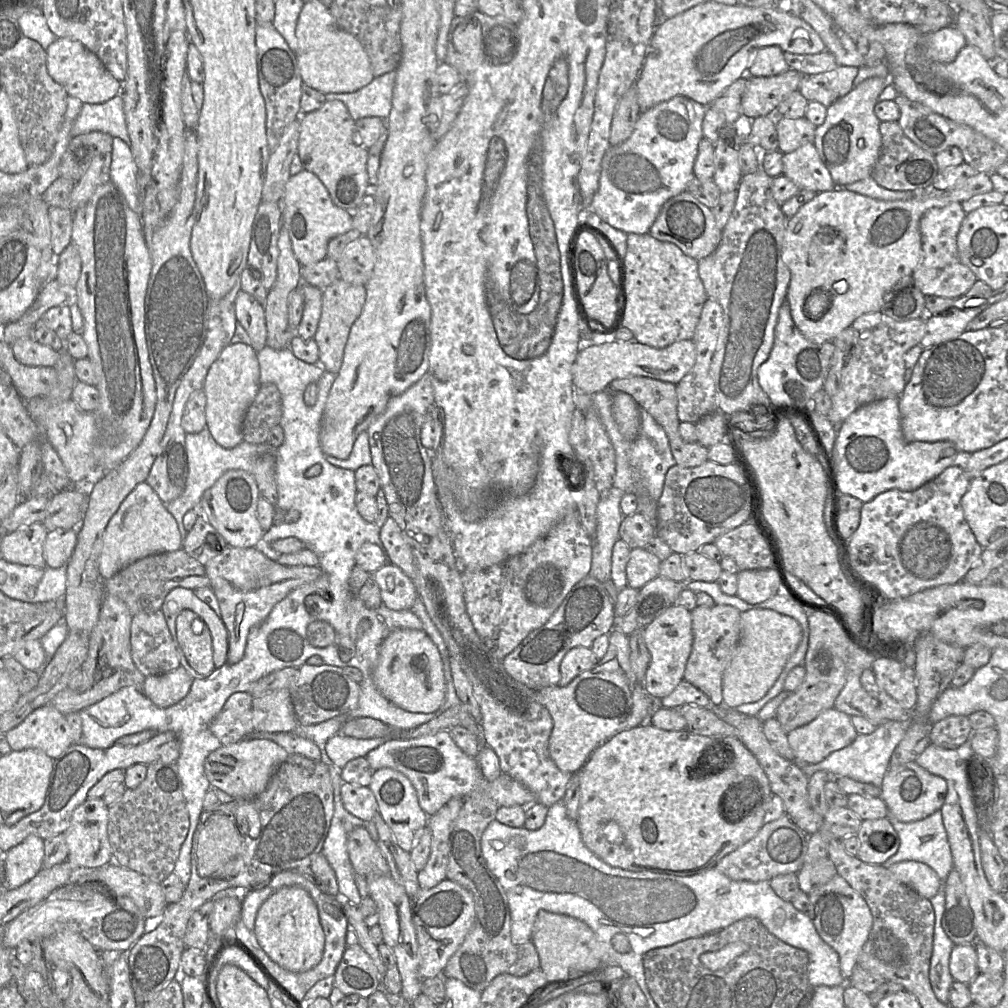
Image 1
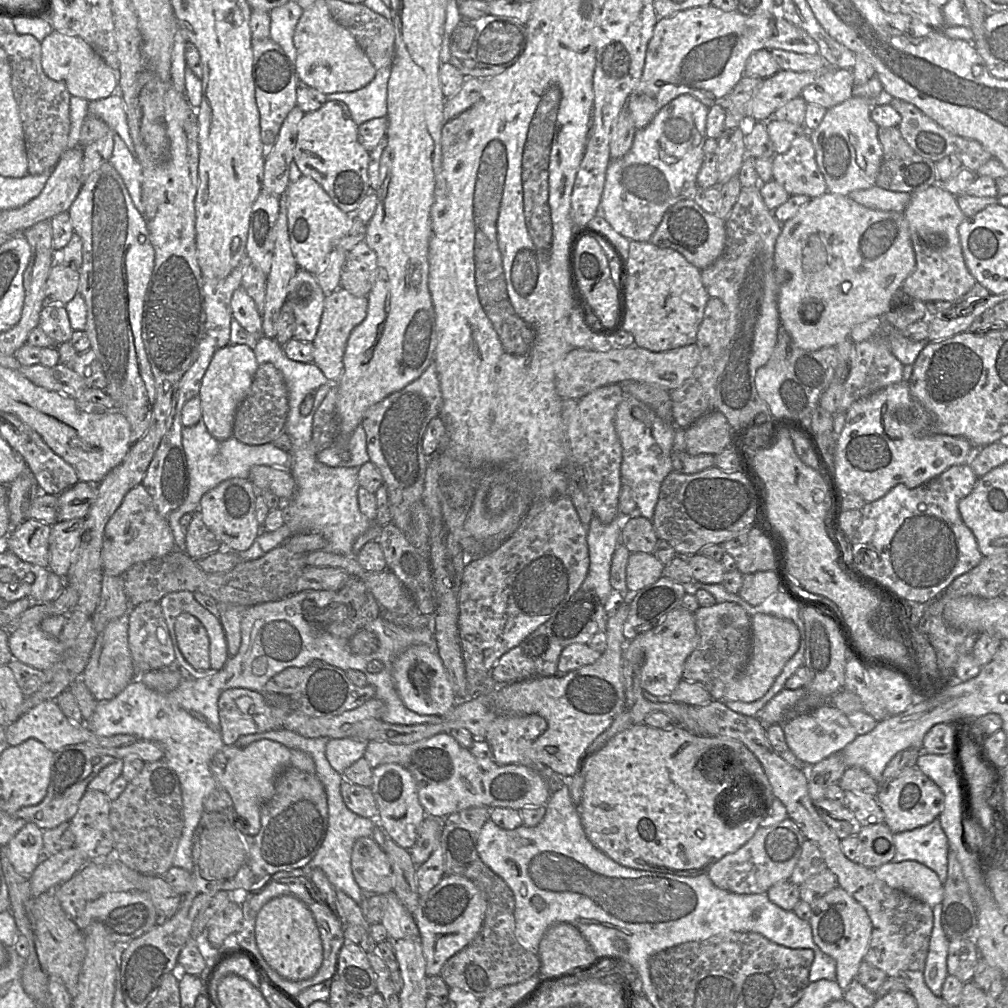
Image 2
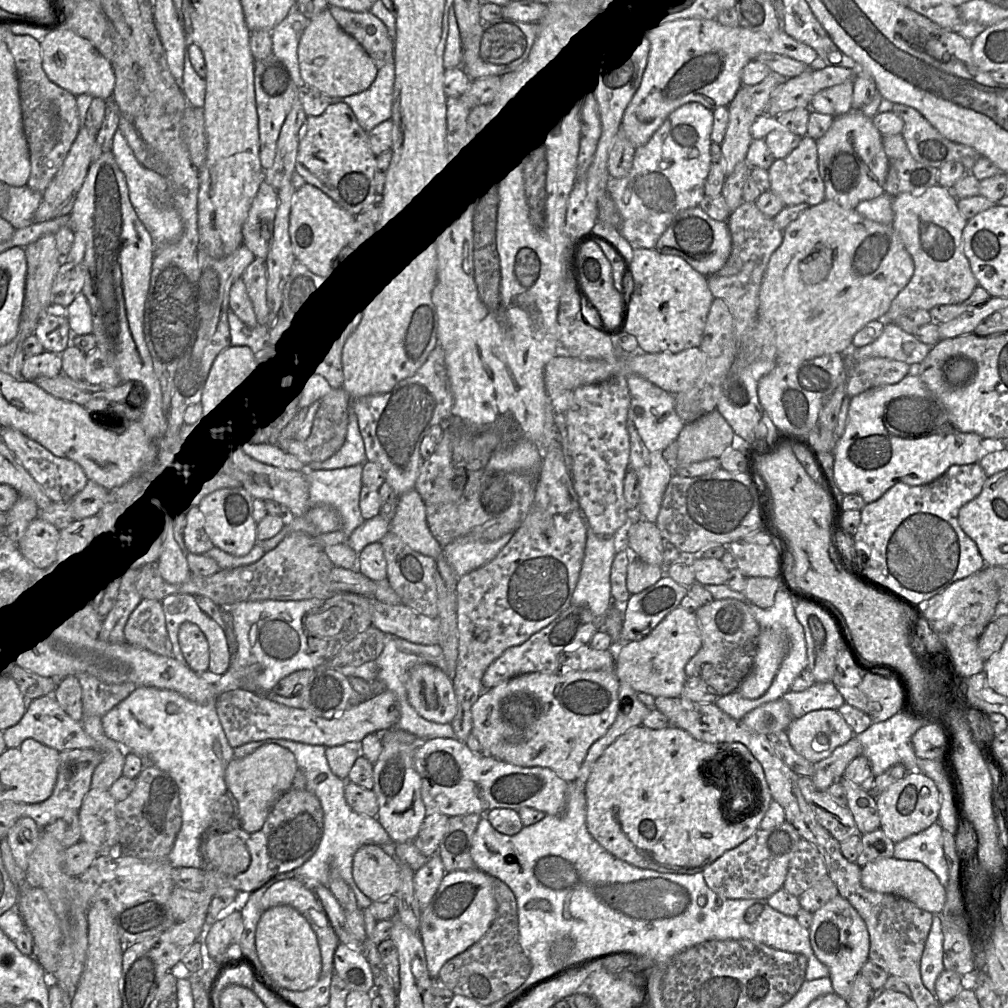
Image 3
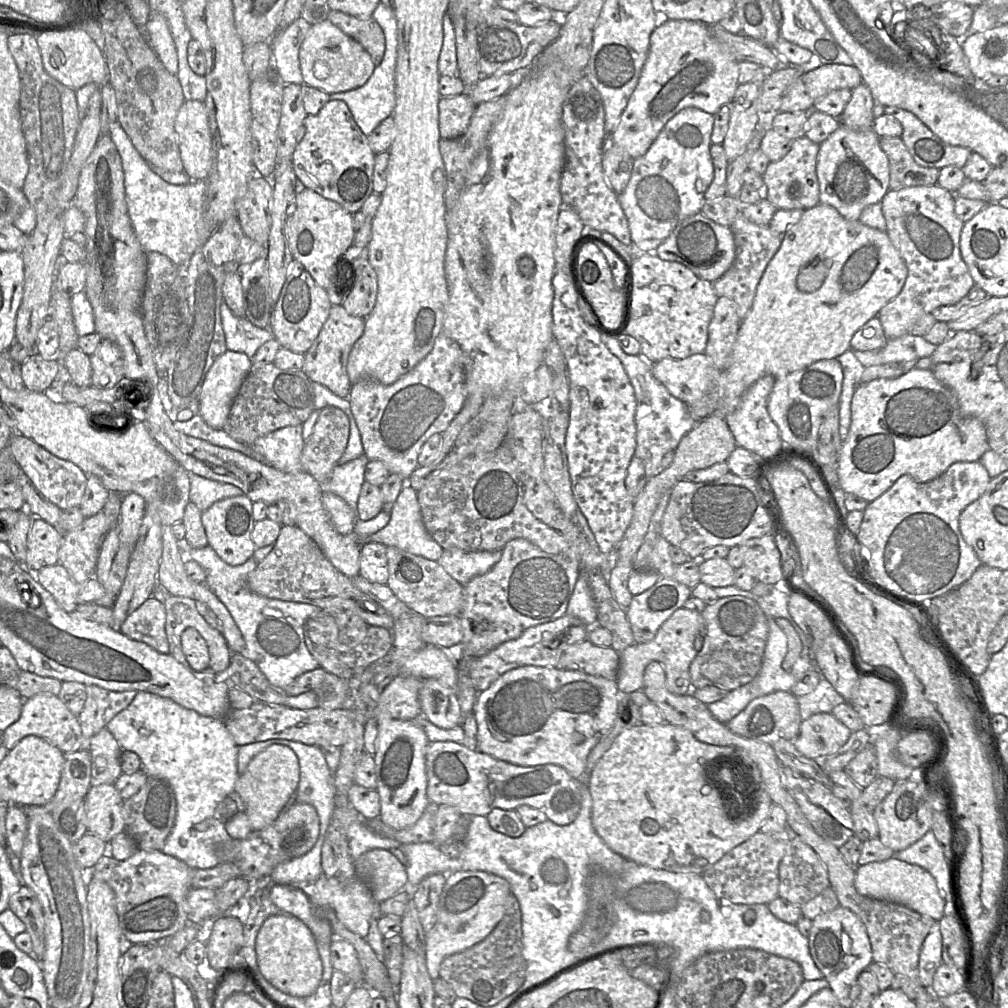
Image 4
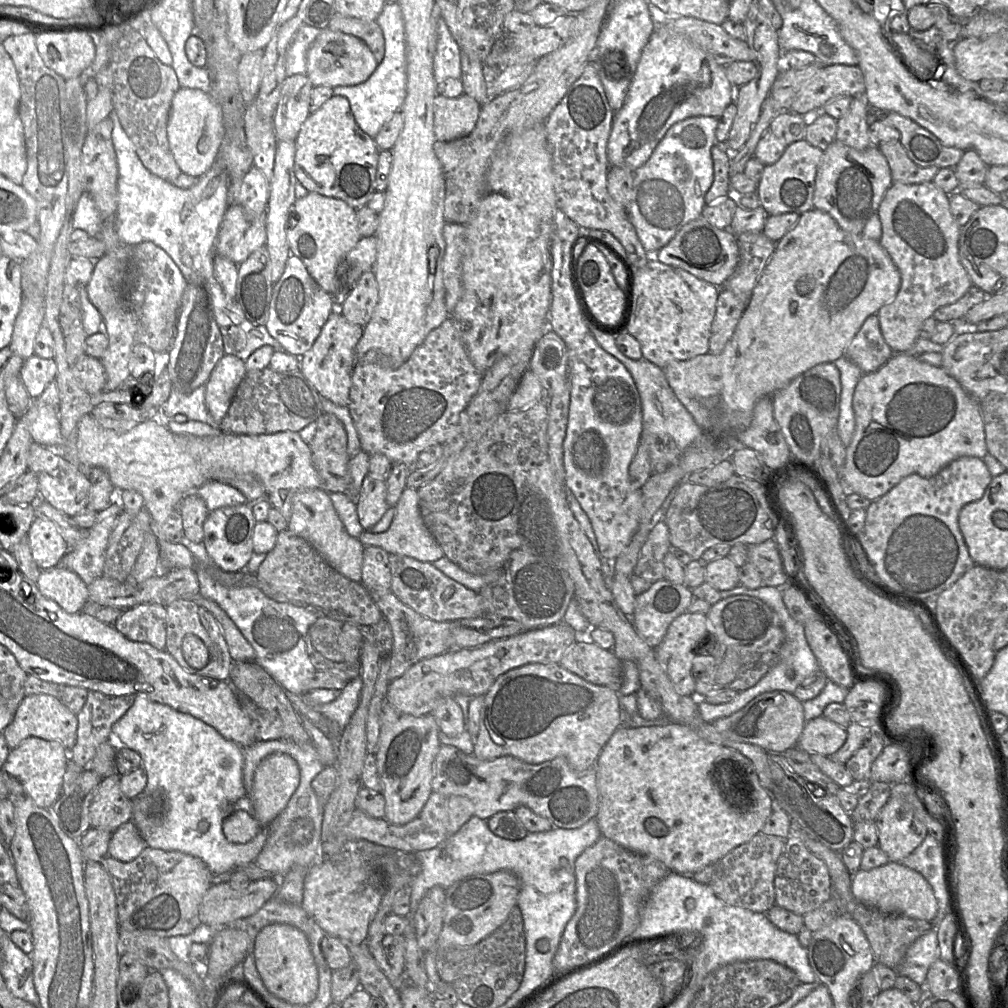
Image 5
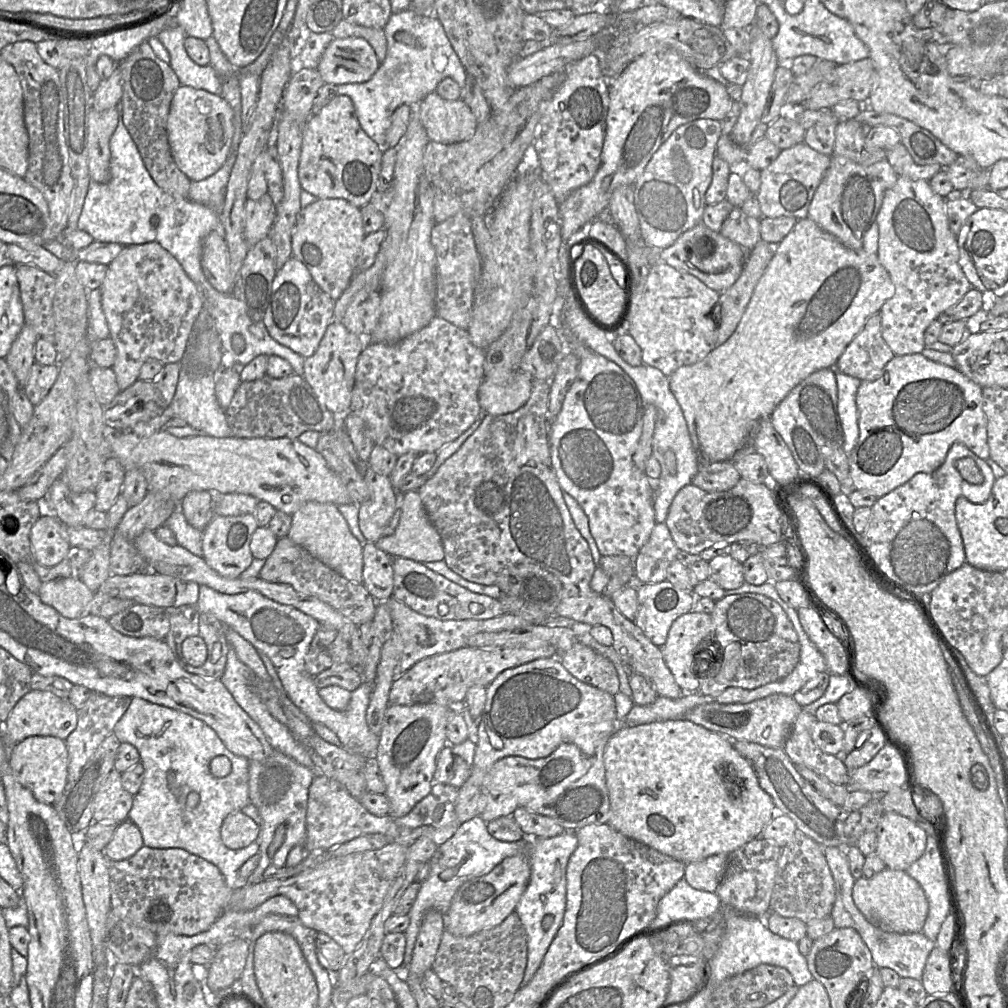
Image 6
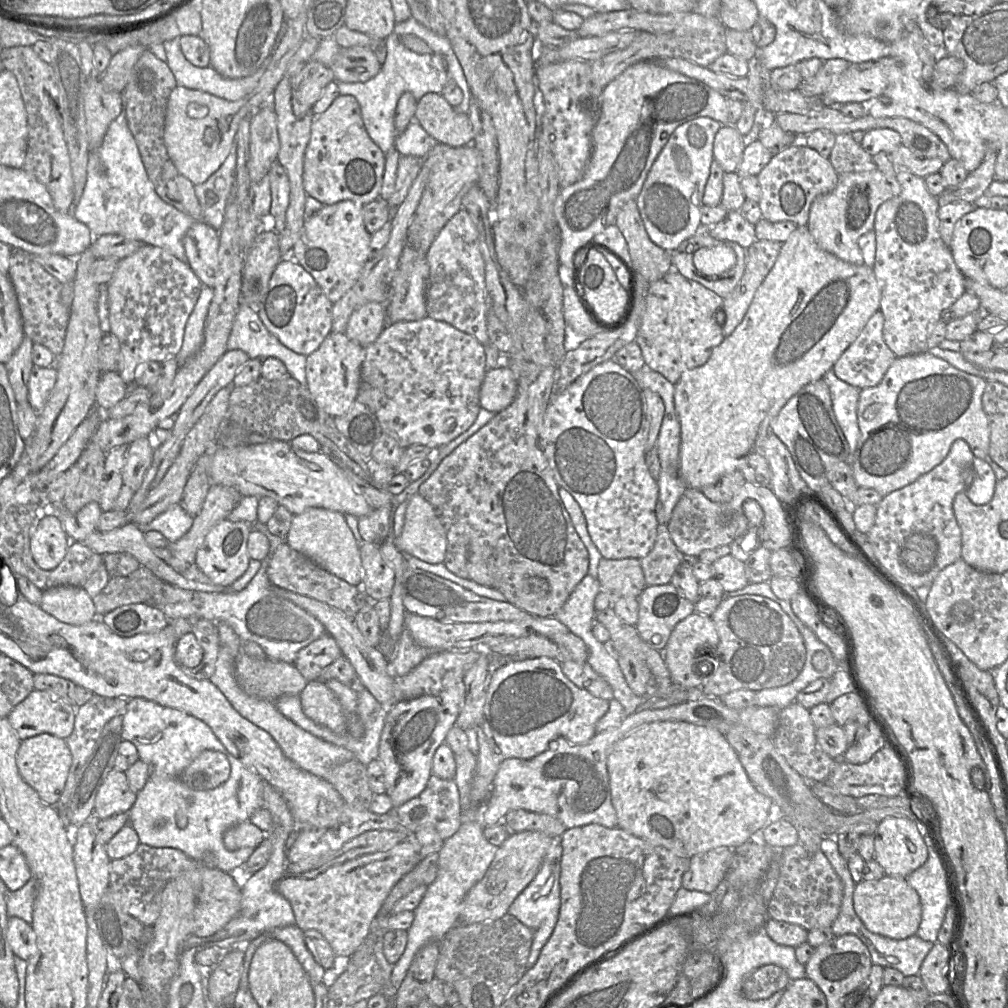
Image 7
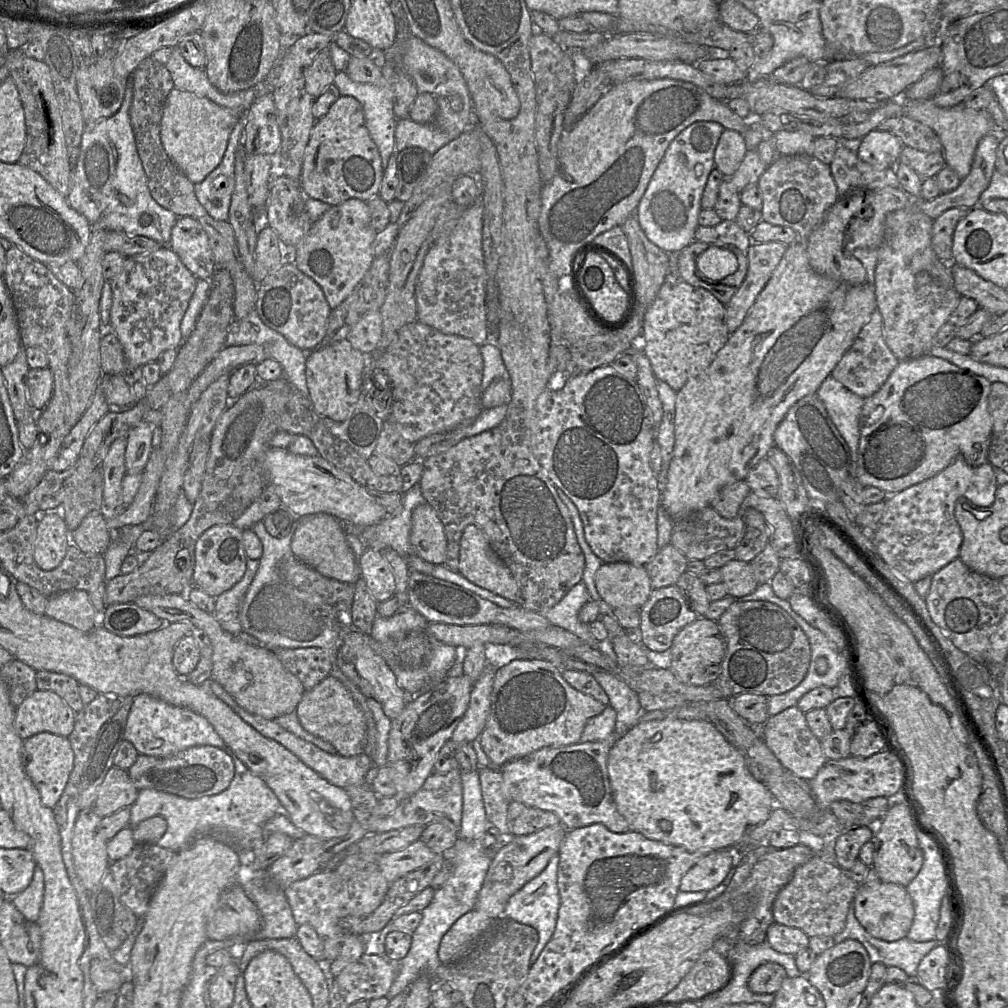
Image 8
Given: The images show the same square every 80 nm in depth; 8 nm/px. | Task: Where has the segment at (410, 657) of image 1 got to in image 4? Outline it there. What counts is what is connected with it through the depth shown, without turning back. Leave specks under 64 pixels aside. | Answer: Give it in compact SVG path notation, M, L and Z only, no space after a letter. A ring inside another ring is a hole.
M434 678L423 680L419 691L422 715L441 729L462 725L462 713L455 692Z

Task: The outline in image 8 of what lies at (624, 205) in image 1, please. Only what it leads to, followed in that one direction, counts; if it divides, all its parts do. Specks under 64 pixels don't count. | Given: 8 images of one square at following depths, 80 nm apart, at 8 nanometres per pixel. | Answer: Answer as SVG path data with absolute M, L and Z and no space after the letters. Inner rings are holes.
M697 121L670 143L635 210L646 237L669 254L677 254L694 240L701 197L711 171L714 153L724 127L713 121Z

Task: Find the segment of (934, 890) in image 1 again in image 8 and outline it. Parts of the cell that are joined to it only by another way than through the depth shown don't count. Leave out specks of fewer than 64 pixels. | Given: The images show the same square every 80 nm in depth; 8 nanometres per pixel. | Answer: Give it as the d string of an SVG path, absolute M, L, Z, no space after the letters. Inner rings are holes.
M880 882L878 885L861 886L854 898L854 912L862 927L874 938L893 942L905 938L914 918L914 906L906 887Z

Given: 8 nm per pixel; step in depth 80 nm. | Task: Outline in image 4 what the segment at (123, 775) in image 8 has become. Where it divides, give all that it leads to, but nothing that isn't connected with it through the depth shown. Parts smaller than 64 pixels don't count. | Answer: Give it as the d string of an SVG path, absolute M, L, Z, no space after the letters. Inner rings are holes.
M114 784L91 786L85 797L88 832L108 843L125 831L124 801Z

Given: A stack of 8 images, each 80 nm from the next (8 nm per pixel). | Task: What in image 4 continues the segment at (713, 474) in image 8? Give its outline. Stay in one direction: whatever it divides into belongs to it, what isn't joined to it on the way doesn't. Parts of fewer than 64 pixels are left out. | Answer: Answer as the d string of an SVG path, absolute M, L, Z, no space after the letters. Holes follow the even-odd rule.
M819 203L813 208L804 210L800 220L796 224L789 227L788 230L782 235L781 245L767 265L757 286L752 307L745 319L740 324L737 337L729 358L729 366L722 370L718 370L713 366L710 358L708 358L704 353L701 353L691 355L684 359L664 358L654 364L651 364L652 373L654 377L659 380L675 398L681 400L685 404L691 404L699 400L708 389L715 389L715 392L719 397L719 404L712 415L723 416L726 418L728 414L732 413L738 407L744 392L759 378L765 375L772 375L775 378L784 377L794 371L801 370L819 360L838 358L841 354L850 350L850 341L856 331L871 318L878 318L879 311L901 292L907 275L907 266L896 248L893 246L892 242L889 239L889 236L885 231L880 231L865 226L859 220L847 220L843 216L841 216L840 213L832 206ZM813 262L823 262L828 268L828 275L823 285L818 290L812 293L803 293L797 288L797 276L804 267L812 264Z

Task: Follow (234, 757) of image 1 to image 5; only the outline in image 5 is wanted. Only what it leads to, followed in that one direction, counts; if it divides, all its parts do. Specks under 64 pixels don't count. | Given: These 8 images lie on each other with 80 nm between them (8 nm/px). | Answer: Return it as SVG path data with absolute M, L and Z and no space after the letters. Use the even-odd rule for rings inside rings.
M271 754L260 762L254 775L251 801L262 828L286 807L299 781L298 764L287 754Z

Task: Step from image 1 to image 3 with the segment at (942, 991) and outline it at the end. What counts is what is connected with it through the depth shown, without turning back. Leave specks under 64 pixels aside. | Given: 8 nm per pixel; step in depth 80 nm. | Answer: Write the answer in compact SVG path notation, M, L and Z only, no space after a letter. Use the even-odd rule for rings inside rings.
M933 914L932 926L927 937L920 963L921 980L935 995L935 982L944 970L943 931L939 914Z

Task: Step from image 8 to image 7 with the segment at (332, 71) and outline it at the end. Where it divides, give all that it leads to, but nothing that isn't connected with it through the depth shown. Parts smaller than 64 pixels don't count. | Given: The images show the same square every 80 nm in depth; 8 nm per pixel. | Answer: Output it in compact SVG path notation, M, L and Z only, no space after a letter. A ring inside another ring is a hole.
M310 60L295 79L293 109L295 115L311 111L314 103L321 97L326 85L334 80L331 69L324 64Z

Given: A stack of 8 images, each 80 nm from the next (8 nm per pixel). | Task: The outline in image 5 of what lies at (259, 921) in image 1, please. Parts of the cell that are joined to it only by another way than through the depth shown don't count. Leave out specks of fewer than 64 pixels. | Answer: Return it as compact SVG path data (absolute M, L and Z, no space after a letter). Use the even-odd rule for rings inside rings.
M272 923L263 927L254 944L256 969L266 989L290 1004L307 1005L318 991L318 971L306 935L298 928Z

